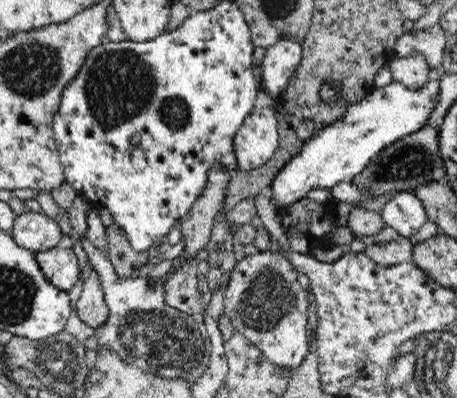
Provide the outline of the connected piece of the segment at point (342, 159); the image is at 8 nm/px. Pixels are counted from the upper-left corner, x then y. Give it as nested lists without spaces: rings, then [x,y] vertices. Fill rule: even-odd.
[[[432,77],[423,89],[418,90],[409,89],[396,81],[382,88],[375,87],[361,103],[351,105],[341,119],[316,130],[305,141],[299,153],[273,177],[267,193],[269,201],[277,209],[285,208],[312,189],[331,190],[341,182],[352,181],[383,149],[419,131],[422,125],[428,125],[427,119],[440,97],[439,83],[440,80]]]

